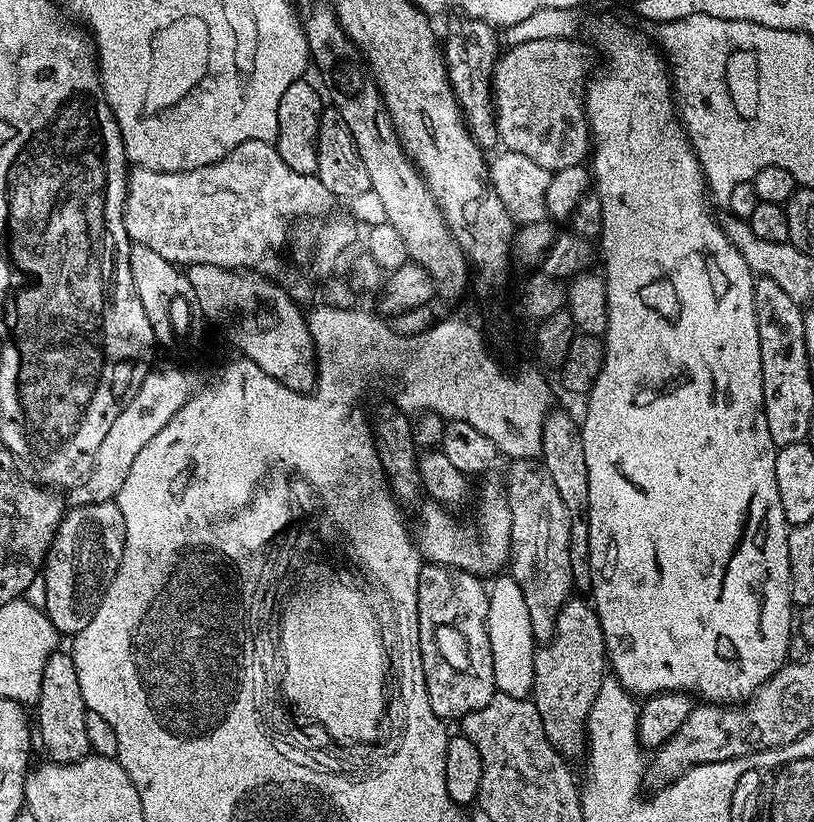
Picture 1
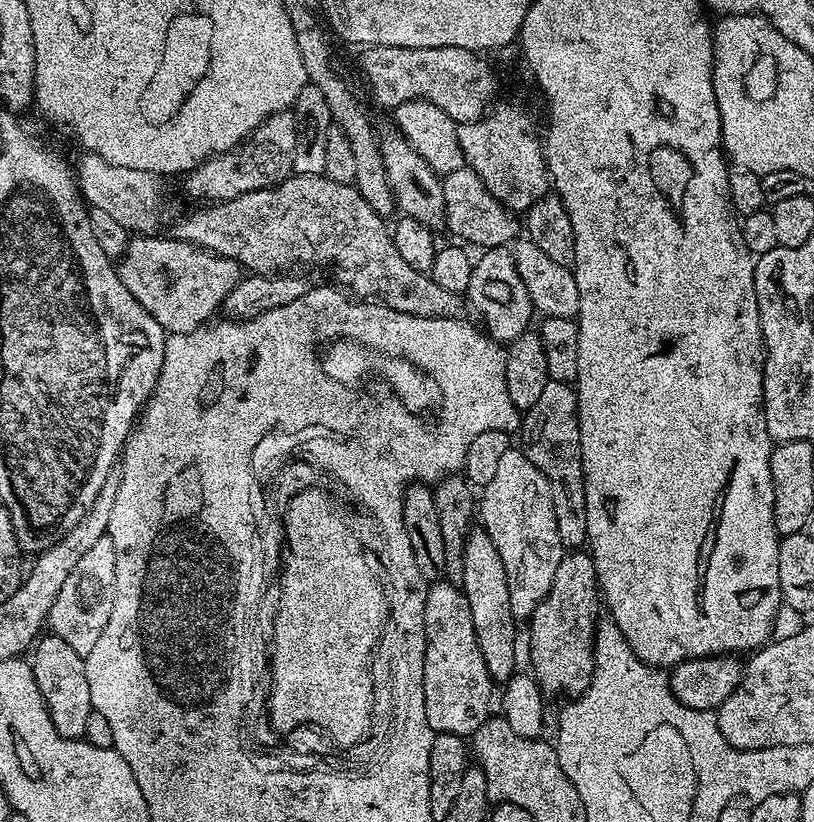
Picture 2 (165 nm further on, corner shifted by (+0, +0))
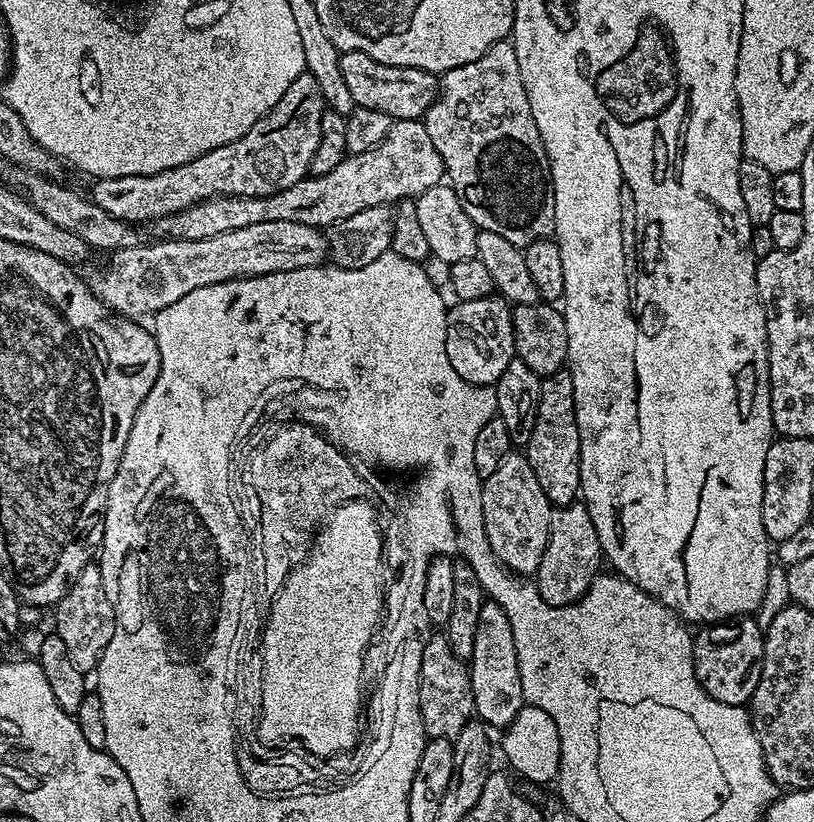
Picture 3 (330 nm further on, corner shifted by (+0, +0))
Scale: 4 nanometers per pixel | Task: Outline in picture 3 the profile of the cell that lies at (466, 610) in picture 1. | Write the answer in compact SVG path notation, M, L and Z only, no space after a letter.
M429 635L426 650L422 650L420 667L420 713L424 731L429 737L455 740L456 735L473 719L476 707L468 677L468 665L450 650L447 635Z

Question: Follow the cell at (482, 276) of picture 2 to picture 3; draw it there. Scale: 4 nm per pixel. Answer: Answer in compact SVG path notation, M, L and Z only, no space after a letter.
M499 294L477 300L461 300L453 305L448 308L446 318L446 358L450 358L450 366L454 366L466 382L496 385L498 378L502 378L502 370L517 359L512 333L513 305Z

